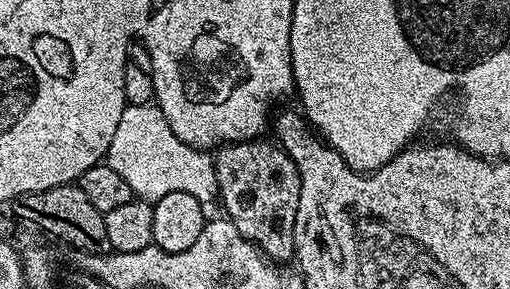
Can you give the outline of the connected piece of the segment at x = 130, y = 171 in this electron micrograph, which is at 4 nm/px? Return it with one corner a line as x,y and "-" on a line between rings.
154,102
126,105
104,160
120,174
120,178
124,178
124,182
128,182
128,186
132,186
135,197
140,200
156,202
164,198
164,194
183,192
192,194
192,198
206,206
210,199
215,199
218,191
213,159
203,149
180,142
172,126
168,126
168,118
164,118

